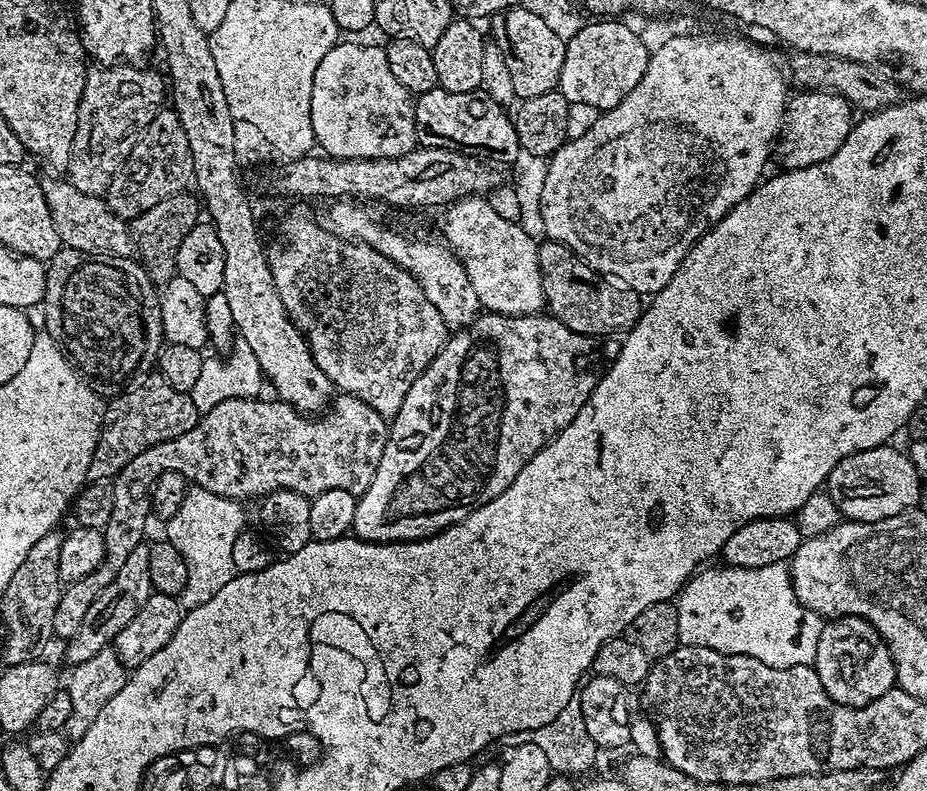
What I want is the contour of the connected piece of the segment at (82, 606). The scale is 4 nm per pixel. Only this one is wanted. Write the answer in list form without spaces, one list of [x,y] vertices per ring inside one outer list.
[[[340,394],[335,397],[334,407],[309,418],[285,400],[271,398],[248,399],[234,397],[220,402],[209,412],[201,415],[200,421],[186,434],[178,438],[170,438],[166,442],[158,442],[150,446],[150,450],[142,450],[138,458],[126,462],[126,466],[111,481],[114,490],[114,511],[110,514],[110,522],[104,527],[104,561],[94,570],[94,574],[86,574],[78,582],[67,585],[61,591],[58,610],[54,610],[53,637],[57,641],[67,642],[80,632],[82,622],[86,618],[86,610],[94,606],[98,594],[114,582],[118,570],[122,570],[126,558],[134,551],[134,546],[145,543],[144,531],[148,528],[148,516],[153,515],[152,491],[156,489],[158,478],[167,472],[180,472],[193,485],[206,488],[219,496],[228,496],[232,500],[248,502],[251,496],[263,498],[285,488],[309,498],[316,497],[324,491],[348,490],[362,493],[374,482],[374,474],[378,470],[378,462],[382,462],[382,454],[388,441],[389,421],[374,406],[362,402],[356,396]]]

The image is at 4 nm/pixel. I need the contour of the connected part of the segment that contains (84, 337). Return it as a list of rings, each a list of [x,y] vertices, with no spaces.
[[[61,247],[59,254],[47,261],[44,277],[43,327],[52,335],[54,342],[64,349],[81,376],[97,385],[104,384],[108,394],[119,394],[129,387],[133,379],[131,376],[139,368],[141,373],[148,374],[157,367],[160,350],[166,343],[162,330],[160,296],[157,285],[152,283],[139,259],[91,256],[73,248]]]

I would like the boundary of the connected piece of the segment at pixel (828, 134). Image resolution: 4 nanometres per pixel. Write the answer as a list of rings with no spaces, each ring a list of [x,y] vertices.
[[[800,90],[789,99],[784,109],[784,119],[780,126],[780,135],[774,145],[775,159],[780,159],[779,167],[787,170],[789,168],[805,168],[814,166],[818,162],[826,162],[826,158],[833,156],[846,142],[854,123],[854,109],[846,98],[842,98],[837,92],[831,90]]]

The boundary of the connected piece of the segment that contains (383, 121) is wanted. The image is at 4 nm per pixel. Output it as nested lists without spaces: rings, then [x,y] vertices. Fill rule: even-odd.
[[[338,42],[328,51],[326,58],[322,58],[322,62],[318,62],[318,70],[314,74],[314,90],[310,98],[310,122],[314,126],[317,145],[319,145],[329,157],[336,157],[338,159],[366,158],[367,160],[377,160],[378,158],[398,158],[402,154],[412,151],[418,144],[416,139],[414,100],[409,92],[402,86],[402,82],[398,82],[398,78],[394,78],[394,70],[390,70],[387,51],[385,51],[383,47],[375,48],[372,44],[344,43],[345,42]]]

